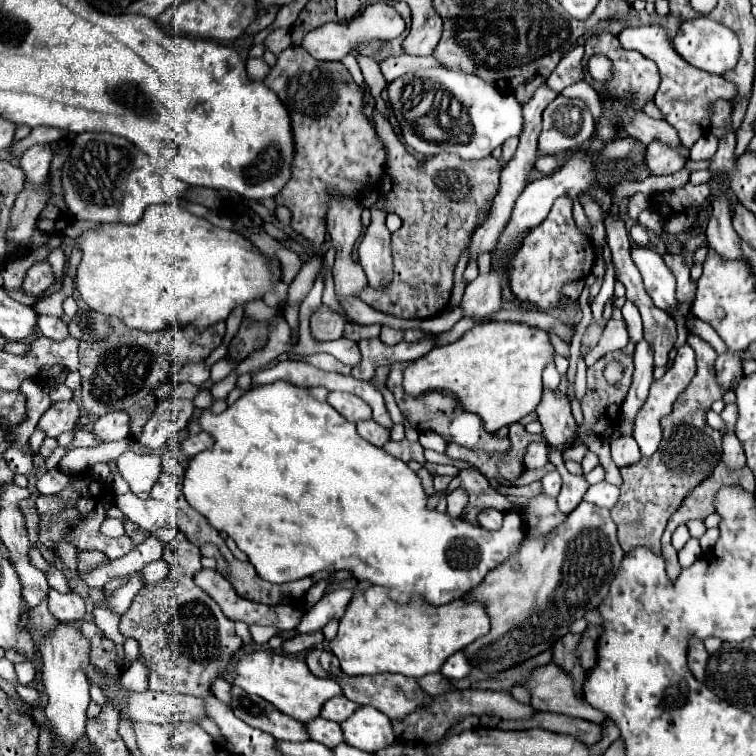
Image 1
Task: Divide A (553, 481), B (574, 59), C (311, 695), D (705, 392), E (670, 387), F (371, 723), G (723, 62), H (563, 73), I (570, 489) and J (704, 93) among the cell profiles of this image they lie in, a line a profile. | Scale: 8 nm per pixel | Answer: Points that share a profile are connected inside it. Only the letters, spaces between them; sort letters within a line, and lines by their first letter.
A
B H
C
D
E
F
G
I
J

